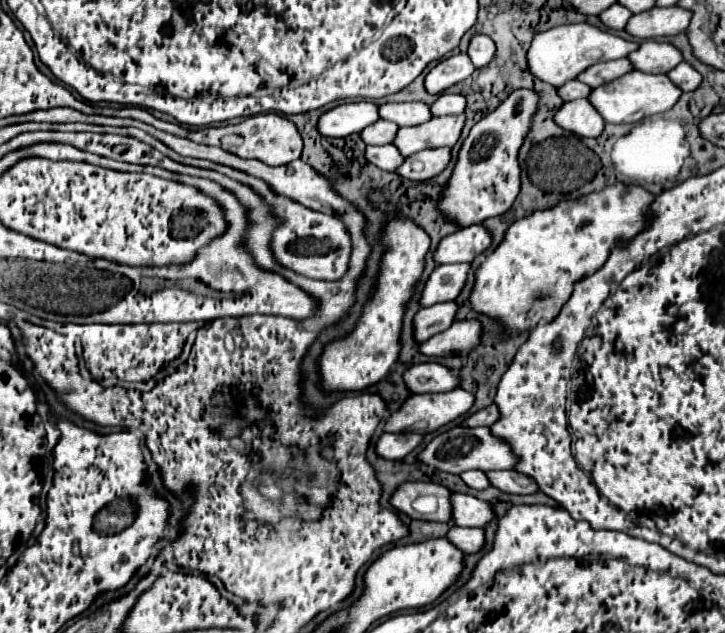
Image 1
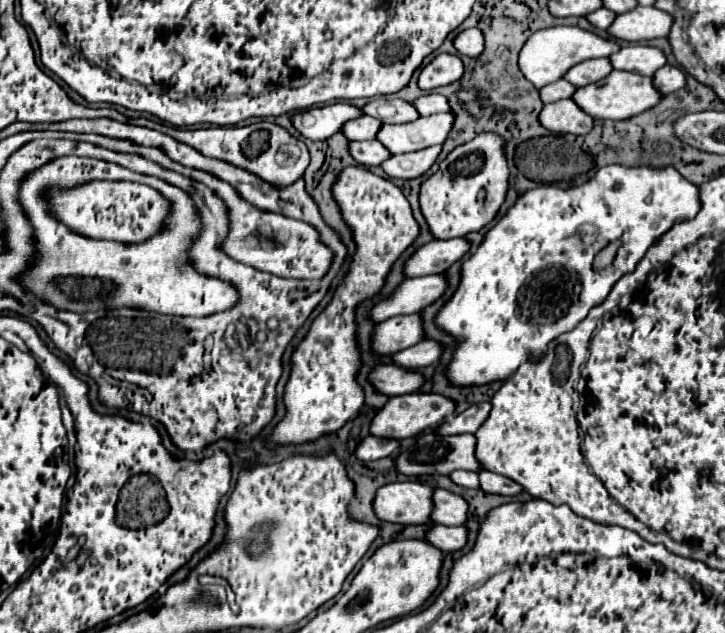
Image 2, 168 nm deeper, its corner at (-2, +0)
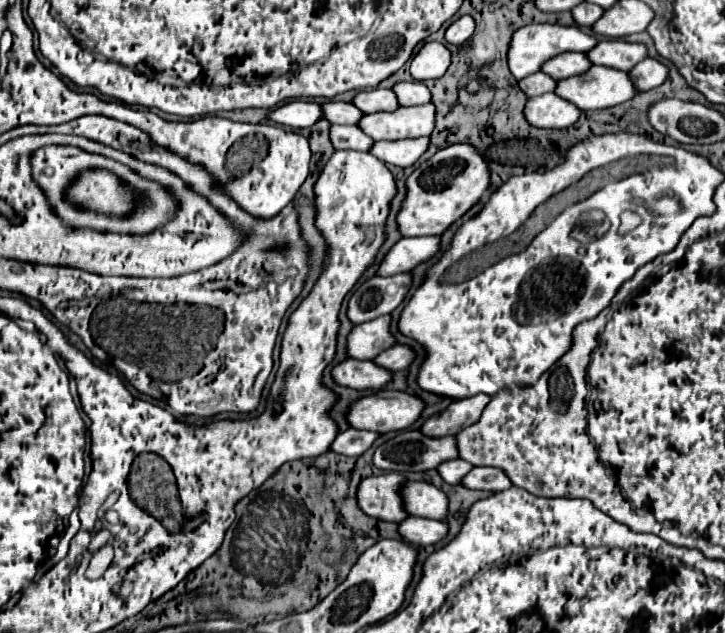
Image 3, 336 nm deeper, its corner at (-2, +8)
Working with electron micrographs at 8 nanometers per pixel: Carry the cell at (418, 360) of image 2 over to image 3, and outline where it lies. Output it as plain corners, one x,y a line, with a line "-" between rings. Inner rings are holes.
392,346
388,350
384,350
382,354
378,354
374,358
374,364
390,370
390,372
398,372
398,370
406,370
410,366
414,358
414,352
408,346

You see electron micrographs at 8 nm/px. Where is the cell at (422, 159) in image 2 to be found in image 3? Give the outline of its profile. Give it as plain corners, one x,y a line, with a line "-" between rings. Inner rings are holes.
406,138
398,142
378,140
372,144
370,154
374,154
384,164
408,168
426,152
426,148
428,148
428,138

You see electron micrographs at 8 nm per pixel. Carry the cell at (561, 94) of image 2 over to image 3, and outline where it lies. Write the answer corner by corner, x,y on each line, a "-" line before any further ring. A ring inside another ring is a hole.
538,72
538,74
530,74
526,78
522,78
518,82
520,90
532,98
532,96
540,96
540,94
546,94
546,92
554,92
556,88
556,80
552,80
548,74
544,72

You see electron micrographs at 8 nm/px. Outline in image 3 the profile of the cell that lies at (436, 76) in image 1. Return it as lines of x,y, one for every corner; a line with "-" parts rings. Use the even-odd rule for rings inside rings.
426,42
412,58
410,74
414,80
440,78
450,66
450,52
442,42

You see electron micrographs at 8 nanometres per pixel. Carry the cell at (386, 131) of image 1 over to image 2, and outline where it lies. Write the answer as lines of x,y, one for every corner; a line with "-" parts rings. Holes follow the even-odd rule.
364,114
356,118
354,122
346,122
342,132
346,134
348,140
374,140
380,128
382,128
382,122

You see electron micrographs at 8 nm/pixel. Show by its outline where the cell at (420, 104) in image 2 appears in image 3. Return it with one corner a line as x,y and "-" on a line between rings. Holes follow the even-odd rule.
396,82
392,92
398,98
400,106
416,106
416,104
428,104
430,102
430,90
422,82

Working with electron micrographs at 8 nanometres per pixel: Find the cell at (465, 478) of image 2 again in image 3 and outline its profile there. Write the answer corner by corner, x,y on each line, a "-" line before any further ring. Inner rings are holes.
456,458
456,460
450,460
450,462
442,462
436,470
438,470
438,474
442,476
444,482
460,484
460,480
472,470
472,466
468,462
464,462
464,460

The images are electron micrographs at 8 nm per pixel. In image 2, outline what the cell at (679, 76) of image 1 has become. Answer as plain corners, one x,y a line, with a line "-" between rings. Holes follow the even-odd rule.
662,66
656,74
654,74
654,86
662,92
662,94
670,94
676,90
682,90
682,86
686,86
686,74
682,68
678,66

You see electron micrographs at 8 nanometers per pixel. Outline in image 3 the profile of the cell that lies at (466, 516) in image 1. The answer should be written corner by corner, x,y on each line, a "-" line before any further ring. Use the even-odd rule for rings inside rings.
406,480
402,484
402,500
406,500
406,514
444,520
448,514
448,498
428,482

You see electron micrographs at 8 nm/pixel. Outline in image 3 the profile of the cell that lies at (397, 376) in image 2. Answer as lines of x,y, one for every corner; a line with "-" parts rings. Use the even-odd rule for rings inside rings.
344,360
332,370
332,378
336,384
354,388
354,390
380,390
384,388
392,374
370,360

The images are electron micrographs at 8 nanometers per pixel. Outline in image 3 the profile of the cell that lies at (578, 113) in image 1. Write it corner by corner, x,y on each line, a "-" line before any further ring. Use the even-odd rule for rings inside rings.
550,92
538,98
528,98
524,114
528,124
536,128
568,128
578,120
580,110

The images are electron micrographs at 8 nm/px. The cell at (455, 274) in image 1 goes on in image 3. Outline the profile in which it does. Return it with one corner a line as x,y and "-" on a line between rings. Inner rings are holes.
408,272
380,278
374,276
366,280
348,302
348,320
352,324
364,324
378,316
390,314
406,296
412,286

